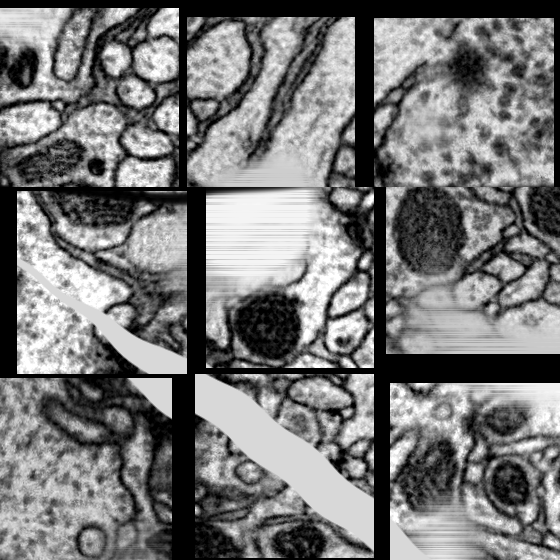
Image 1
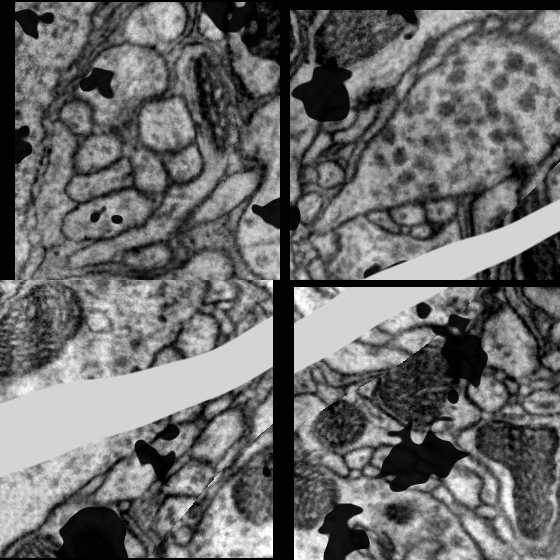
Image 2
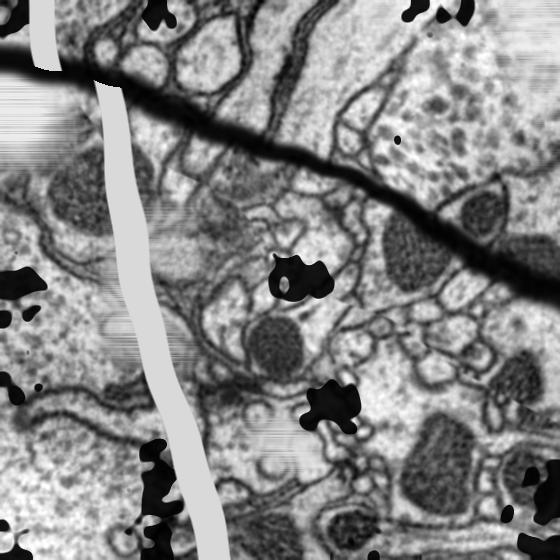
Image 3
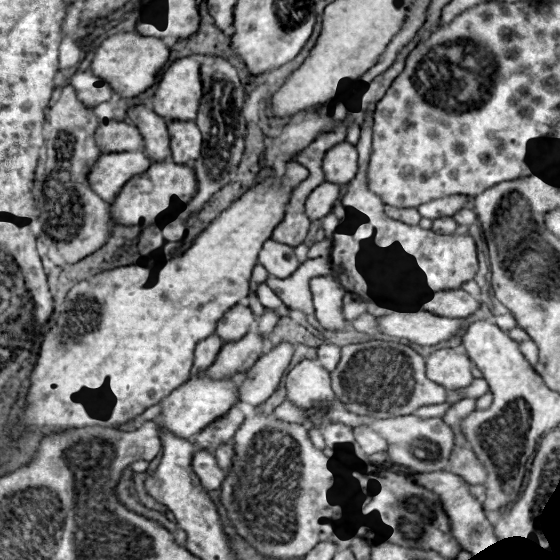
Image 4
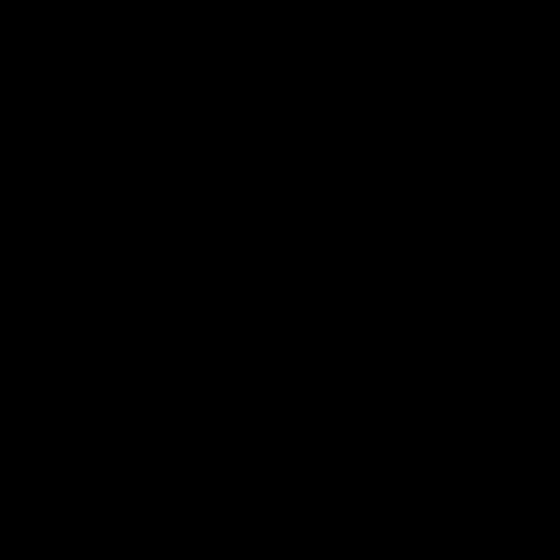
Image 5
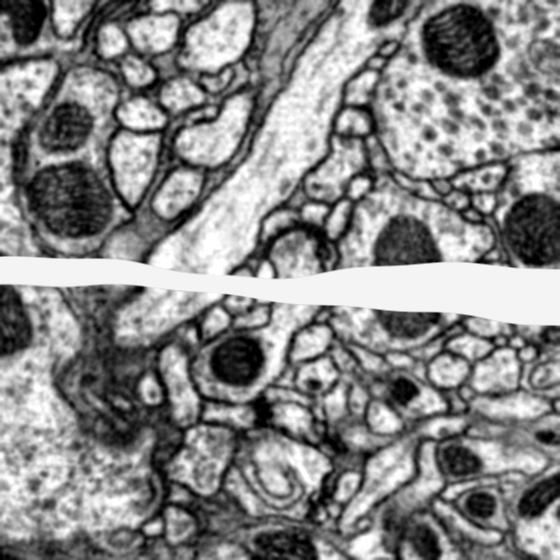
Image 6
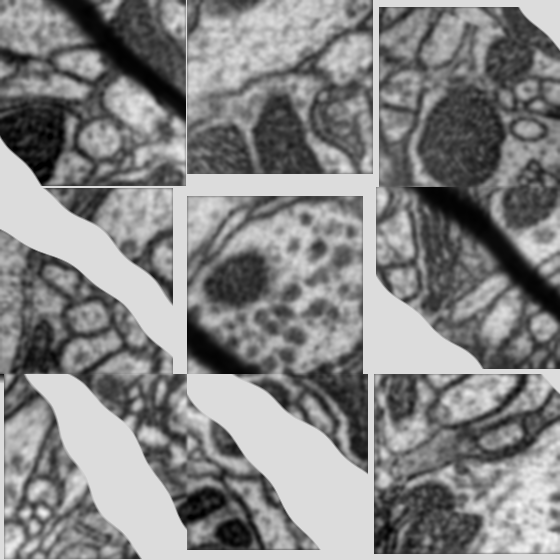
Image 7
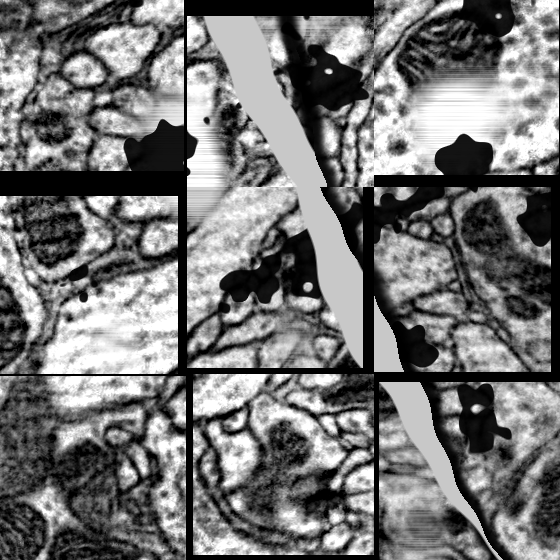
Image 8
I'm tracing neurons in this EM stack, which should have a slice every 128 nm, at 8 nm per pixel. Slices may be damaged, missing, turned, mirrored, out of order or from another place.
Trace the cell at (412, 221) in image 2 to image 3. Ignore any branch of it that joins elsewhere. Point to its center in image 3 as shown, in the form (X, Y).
(475, 217)

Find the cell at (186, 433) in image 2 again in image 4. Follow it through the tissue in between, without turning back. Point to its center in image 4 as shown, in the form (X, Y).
(240, 356)

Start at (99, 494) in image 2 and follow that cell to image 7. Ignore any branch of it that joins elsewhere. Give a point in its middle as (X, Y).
(349, 58)

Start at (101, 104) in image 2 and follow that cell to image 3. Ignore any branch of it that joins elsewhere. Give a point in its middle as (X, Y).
(146, 68)

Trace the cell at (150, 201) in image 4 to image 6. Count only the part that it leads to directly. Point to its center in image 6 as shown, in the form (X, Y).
(212, 143)

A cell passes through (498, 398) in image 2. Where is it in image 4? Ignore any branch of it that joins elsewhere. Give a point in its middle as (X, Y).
(448, 367)

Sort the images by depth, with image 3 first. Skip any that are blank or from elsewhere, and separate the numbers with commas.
3, 1, 6, 8, 4, 7, 2

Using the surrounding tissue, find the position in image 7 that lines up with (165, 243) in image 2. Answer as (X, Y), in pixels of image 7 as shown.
(513, 429)

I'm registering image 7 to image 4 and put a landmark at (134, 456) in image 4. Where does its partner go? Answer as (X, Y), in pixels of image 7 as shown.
(319, 86)

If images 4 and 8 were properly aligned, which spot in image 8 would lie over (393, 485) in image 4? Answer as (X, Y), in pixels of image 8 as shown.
(410, 490)

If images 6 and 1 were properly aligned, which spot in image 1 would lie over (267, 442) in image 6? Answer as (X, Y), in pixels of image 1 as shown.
(288, 411)

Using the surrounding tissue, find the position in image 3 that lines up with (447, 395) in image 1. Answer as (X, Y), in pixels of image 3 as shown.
(457, 397)

